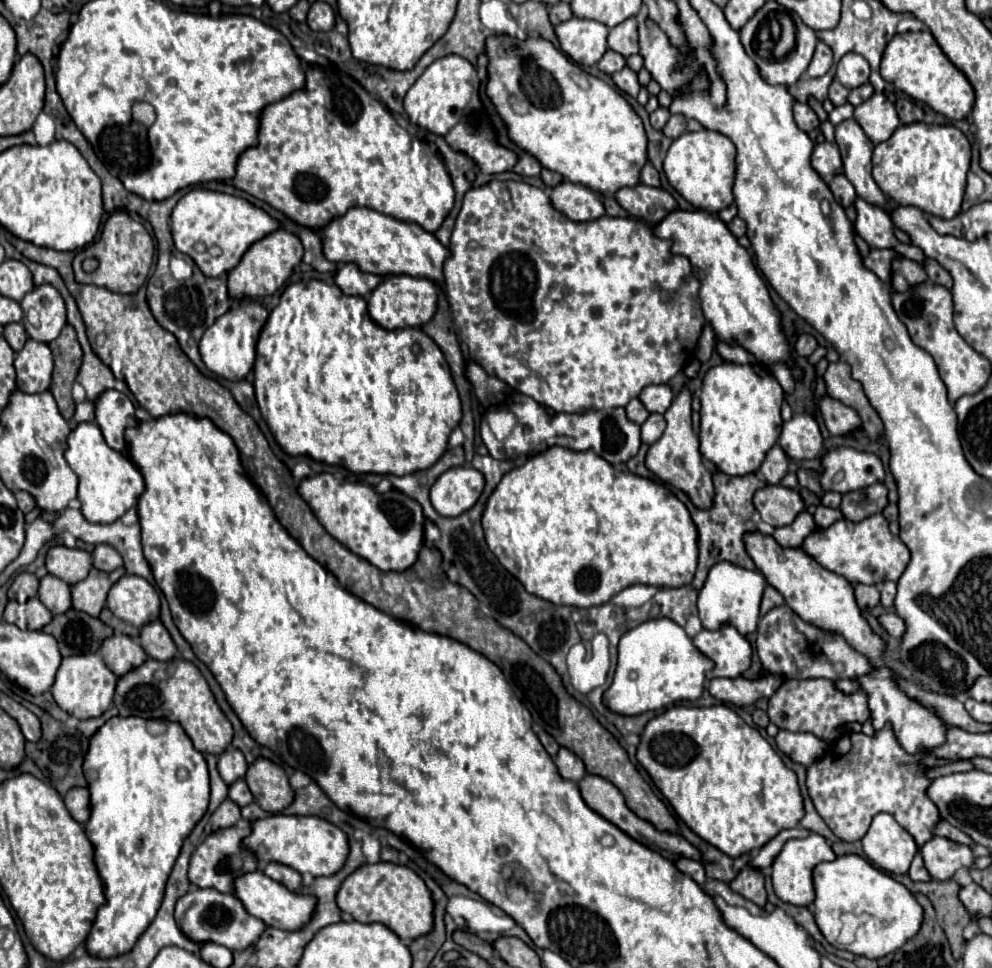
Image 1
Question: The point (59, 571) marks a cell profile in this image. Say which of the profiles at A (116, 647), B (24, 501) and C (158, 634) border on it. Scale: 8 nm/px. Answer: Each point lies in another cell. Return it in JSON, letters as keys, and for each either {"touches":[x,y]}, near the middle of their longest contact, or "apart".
{"A":"apart","B":"apart","C":"apart"}

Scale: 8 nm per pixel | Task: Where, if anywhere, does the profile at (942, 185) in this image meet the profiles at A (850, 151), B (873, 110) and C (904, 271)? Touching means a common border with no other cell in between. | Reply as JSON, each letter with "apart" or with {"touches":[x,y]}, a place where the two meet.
{"A":{"touches":[875,180]},"B":{"touches":[889,136]},"C":"apart"}

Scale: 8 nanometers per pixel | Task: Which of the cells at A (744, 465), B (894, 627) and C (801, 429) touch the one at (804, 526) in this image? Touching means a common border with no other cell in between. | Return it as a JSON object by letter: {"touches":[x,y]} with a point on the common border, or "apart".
{"A":"apart","B":"apart","C":"apart"}

